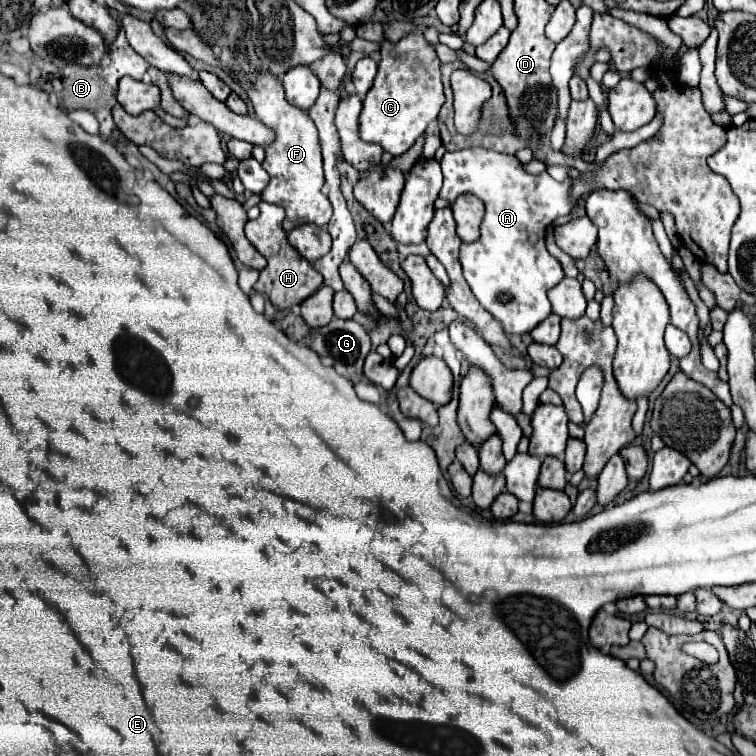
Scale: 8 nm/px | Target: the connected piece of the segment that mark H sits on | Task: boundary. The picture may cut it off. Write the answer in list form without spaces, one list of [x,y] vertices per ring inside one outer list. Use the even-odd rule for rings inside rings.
[[[260,201],[258,203],[260,217],[246,223],[246,237],[248,241],[266,257],[268,265],[260,271],[260,279],[256,281],[254,289],[260,293],[266,293],[276,309],[290,309],[304,299],[308,299],[312,293],[316,293],[322,287],[322,277],[316,273],[312,263],[308,263],[296,249],[292,249],[286,241],[286,231],[282,229],[284,209],[278,205],[270,205]]]

